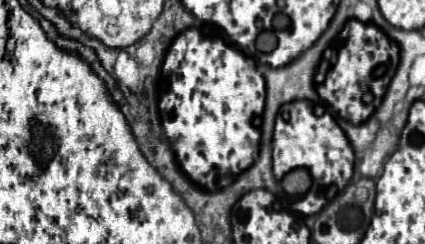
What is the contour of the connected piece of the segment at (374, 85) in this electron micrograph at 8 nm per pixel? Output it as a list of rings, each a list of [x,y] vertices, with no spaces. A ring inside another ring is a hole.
[[[349,20],[323,52],[321,70],[327,74],[315,84],[315,90],[339,118],[363,122],[379,108],[383,94],[395,74],[397,62],[399,46],[391,38],[387,38],[373,24]]]

